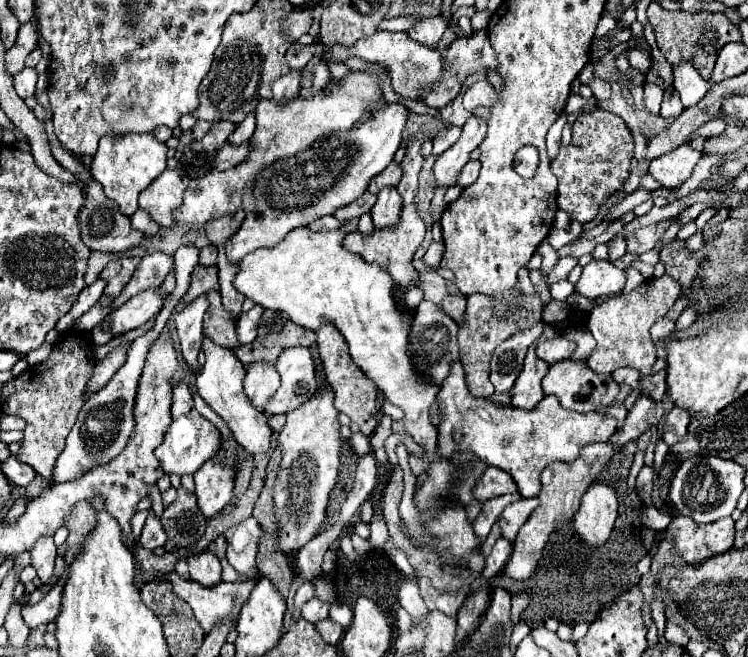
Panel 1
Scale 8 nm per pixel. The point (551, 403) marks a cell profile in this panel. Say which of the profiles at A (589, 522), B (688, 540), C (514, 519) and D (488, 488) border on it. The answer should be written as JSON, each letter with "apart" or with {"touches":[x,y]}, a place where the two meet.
{"A":"apart","B":"apart","C":{"touches":[529,497]},"D":{"touches":[508,474]}}

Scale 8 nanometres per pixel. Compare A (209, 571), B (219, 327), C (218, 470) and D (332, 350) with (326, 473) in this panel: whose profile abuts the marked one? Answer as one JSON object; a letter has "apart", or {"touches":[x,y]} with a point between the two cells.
{"A":"apart","B":"apart","C":"apart","D":{"touches":[333,398]}}

